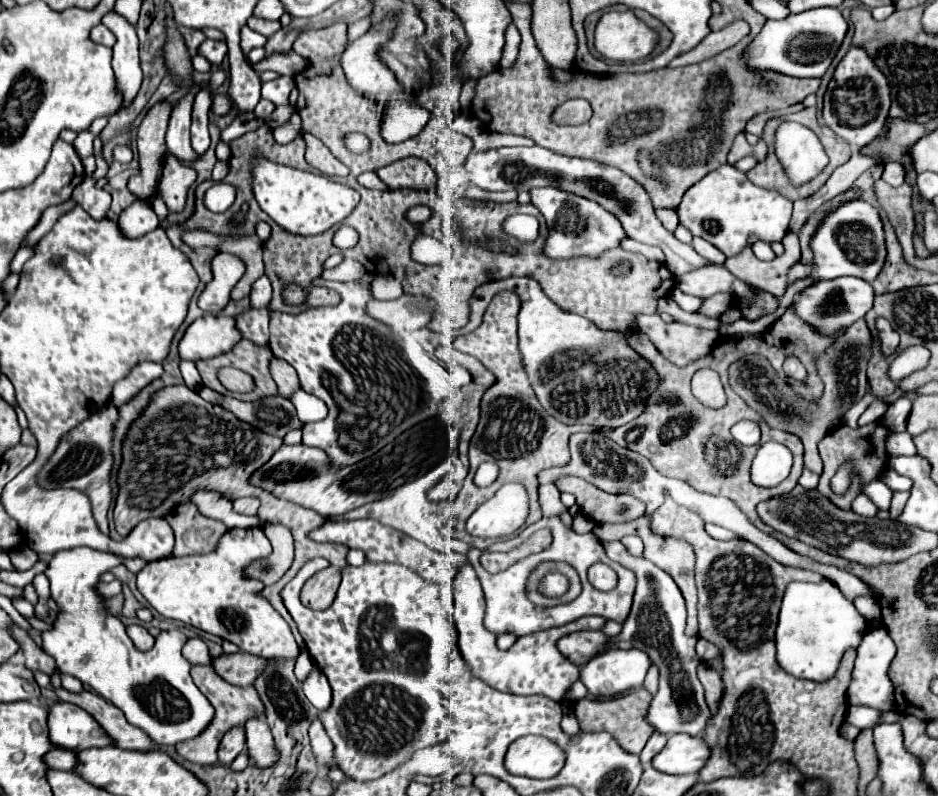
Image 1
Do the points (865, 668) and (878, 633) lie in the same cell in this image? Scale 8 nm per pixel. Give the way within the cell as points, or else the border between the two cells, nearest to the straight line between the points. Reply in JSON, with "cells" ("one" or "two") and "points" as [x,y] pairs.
{"cells":"one","points":[[875,663]]}

